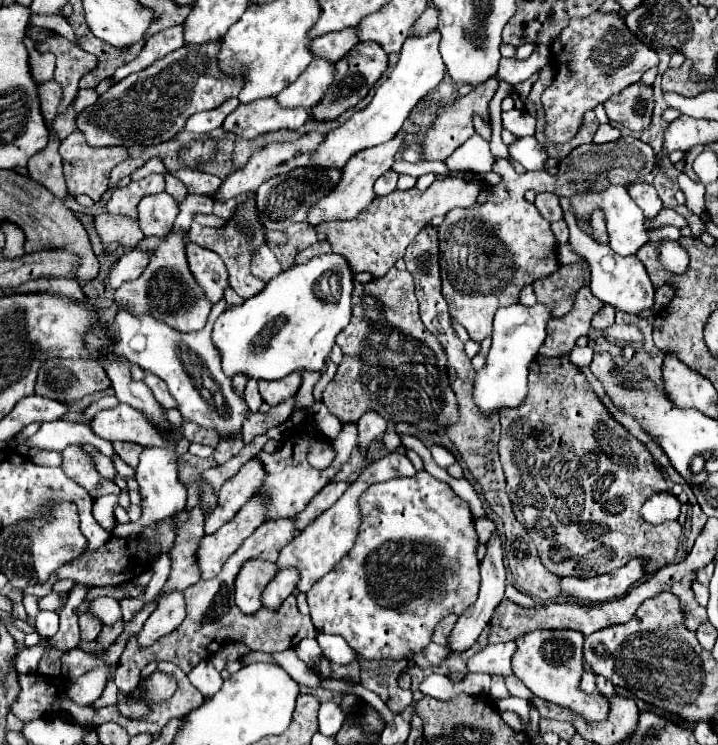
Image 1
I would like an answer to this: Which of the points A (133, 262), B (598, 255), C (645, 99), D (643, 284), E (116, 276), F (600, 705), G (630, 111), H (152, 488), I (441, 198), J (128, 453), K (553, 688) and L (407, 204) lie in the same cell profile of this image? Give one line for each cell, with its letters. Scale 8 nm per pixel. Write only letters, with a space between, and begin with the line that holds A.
A E
B D
C G
F K
H
I L
J

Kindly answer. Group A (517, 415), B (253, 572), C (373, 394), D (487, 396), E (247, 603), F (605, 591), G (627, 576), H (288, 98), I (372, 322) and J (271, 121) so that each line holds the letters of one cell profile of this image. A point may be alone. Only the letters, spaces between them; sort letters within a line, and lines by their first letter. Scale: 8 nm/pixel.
A
B E
C I
D
F G
H
J

